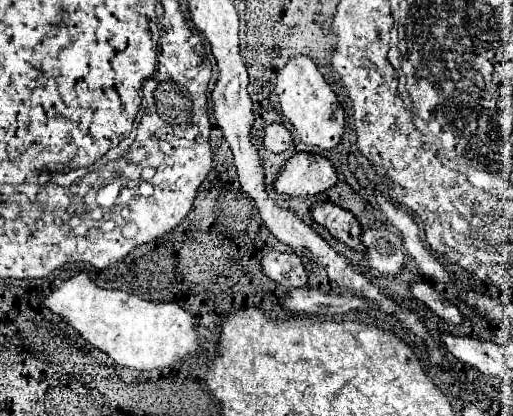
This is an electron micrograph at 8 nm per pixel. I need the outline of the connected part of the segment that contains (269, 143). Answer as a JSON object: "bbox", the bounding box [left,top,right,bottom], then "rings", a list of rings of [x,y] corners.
{"bbox":[263,123,291,153],"rings":[[[265,123],[263,127],[263,145],[273,153],[283,153],[291,147],[291,133],[281,123]]]}

